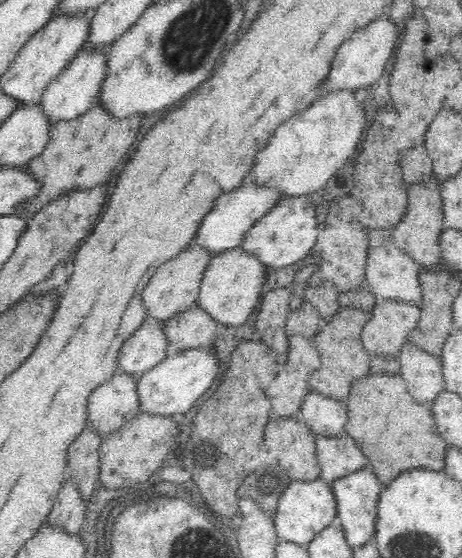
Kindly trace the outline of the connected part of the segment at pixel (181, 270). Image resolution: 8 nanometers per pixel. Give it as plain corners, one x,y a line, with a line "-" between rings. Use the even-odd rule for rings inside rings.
189,245
189,251
183,251
175,259
163,263
163,267
159,267
151,275
140,295
146,315
164,322
196,305
203,270
209,265
212,258
210,253
201,250
200,247

